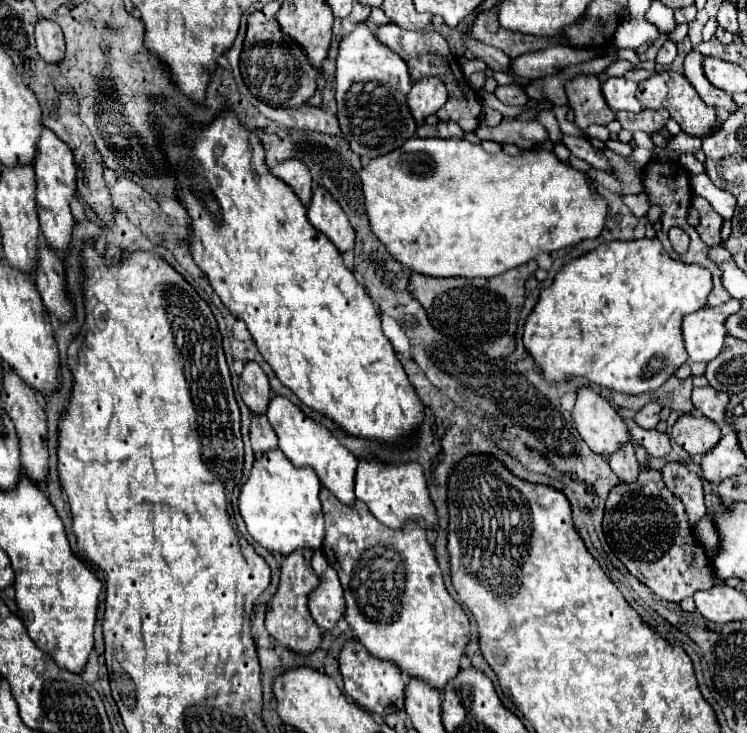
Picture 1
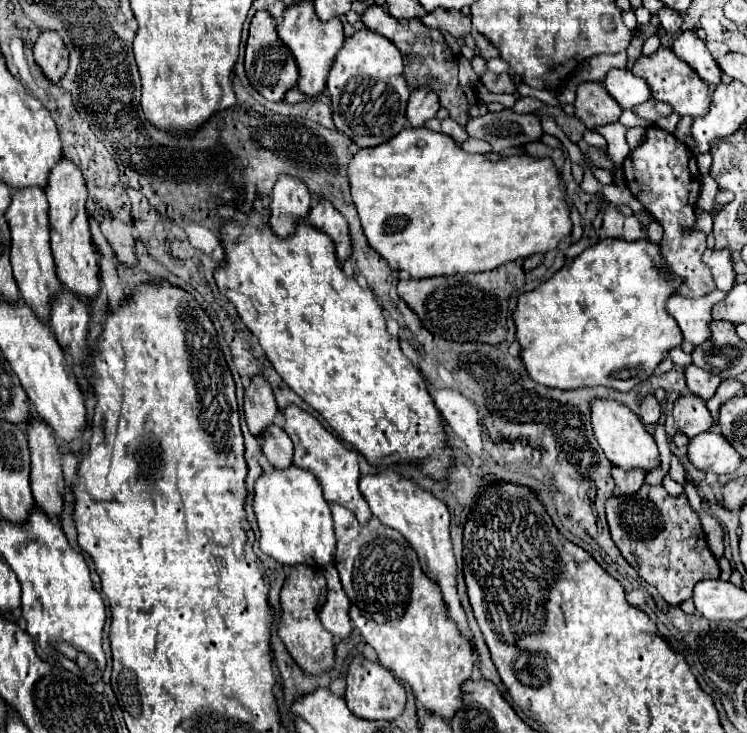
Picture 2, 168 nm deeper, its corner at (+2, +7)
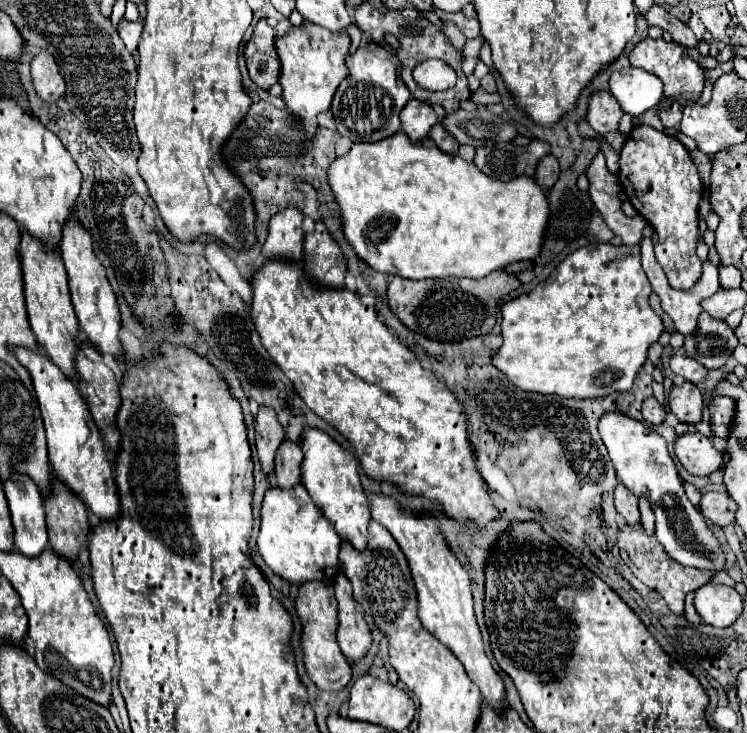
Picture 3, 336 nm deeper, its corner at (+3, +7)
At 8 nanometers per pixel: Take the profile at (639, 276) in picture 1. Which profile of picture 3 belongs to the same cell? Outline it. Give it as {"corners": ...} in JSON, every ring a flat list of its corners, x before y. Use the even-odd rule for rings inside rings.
{"corners":[[589,244,585,248,575,250,571,256,567,256,551,274,545,282,537,284,529,294,523,294,515,300,509,300,507,304,501,306,503,322,501,322,501,336,503,336,503,346,493,354,491,364,501,370,507,380,517,386,519,390,525,392,537,392,537,394,555,394,561,398,601,398,609,396,615,392,629,392,633,386,633,380,647,360,647,348,659,340,659,334,663,332,663,322,661,318,651,310,649,306,649,294,651,294,651,284,641,268,641,252,639,246,611,246,611,244]]}

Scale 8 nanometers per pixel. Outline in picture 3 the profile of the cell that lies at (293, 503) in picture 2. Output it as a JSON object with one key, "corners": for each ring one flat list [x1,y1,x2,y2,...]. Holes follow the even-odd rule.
{"corners":[[269,488,261,508,261,532,257,550,265,564,283,580,303,584,311,580,331,582,339,572,341,540,317,510,305,488]]}

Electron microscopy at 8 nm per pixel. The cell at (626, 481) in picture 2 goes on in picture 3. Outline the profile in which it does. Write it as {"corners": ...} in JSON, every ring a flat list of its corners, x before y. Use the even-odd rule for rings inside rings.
{"corners":[[621,482,615,488,615,508,627,524,633,524,633,526,641,524,641,514,639,514,639,508,637,508,637,500,635,500,635,496,631,496,631,492,627,492,627,488,623,488]]}

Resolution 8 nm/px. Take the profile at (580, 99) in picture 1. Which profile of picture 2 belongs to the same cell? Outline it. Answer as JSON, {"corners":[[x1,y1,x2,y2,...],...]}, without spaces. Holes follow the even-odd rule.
{"corners":[[582,82,576,88,574,116,586,124,586,128,594,130,598,126,606,126,618,120,622,108,616,100,606,92,602,82]]}

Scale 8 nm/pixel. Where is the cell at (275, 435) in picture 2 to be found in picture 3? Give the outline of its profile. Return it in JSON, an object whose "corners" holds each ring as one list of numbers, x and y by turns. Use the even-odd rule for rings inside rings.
{"corners":[[285,440,279,448,279,456,275,462,275,480,279,488,295,488,301,482,301,462,303,452,299,444,293,444,291,440]]}

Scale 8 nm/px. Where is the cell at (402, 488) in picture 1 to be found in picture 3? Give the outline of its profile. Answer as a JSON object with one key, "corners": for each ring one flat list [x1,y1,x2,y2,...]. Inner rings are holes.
{"corners":[[371,496,369,502,371,502,373,520,383,524,391,532,391,536,395,538,395,542,399,544,399,548,403,550,409,562,409,570,417,590,417,602,419,602,417,616,421,624,455,654,455,658,465,666,467,676,479,686,485,702,493,706,497,714,501,714,503,708,507,706,505,682,501,674,491,666,491,660,485,654,481,630,473,612,469,576,459,564,459,560,453,556,453,552,447,548,447,544,443,542,437,530,437,520,429,516,417,518,409,512,403,512,399,510,397,502,389,496]]}

